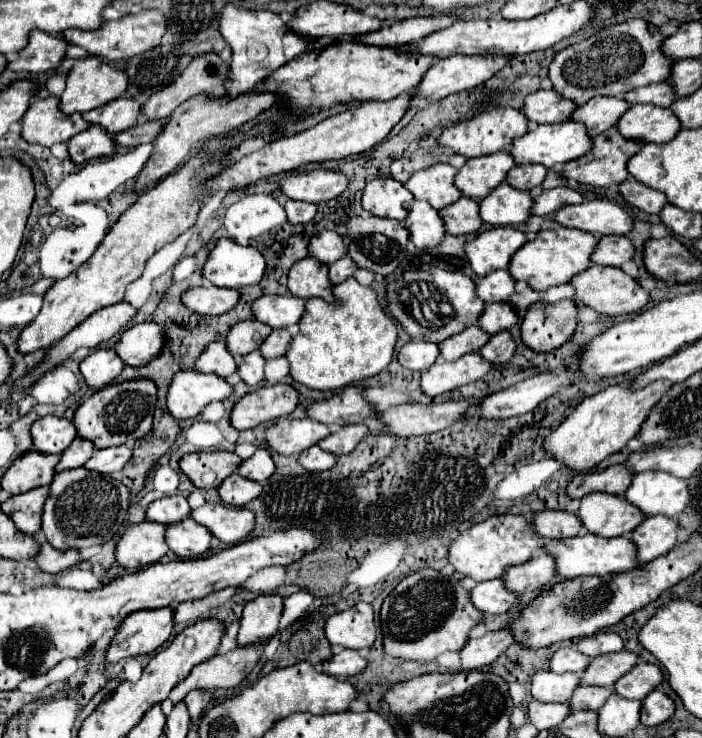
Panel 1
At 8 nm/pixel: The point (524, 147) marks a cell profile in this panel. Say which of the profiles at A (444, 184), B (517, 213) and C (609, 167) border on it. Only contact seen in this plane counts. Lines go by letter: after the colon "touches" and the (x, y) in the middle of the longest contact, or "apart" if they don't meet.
A: apart
B: apart
C: touches (585, 154)

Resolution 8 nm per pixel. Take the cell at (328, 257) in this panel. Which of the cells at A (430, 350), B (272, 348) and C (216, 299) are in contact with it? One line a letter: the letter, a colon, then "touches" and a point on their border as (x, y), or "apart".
A: apart
B: apart
C: apart

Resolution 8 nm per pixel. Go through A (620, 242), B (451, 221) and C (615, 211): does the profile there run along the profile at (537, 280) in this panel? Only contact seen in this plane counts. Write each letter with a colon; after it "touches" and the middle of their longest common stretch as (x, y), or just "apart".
A: touches (593, 250)
B: apart
C: touches (574, 227)

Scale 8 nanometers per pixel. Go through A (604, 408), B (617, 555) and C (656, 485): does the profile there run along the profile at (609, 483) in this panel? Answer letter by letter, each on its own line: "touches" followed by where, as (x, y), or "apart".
A: touches (584, 471)
B: apart
C: touches (629, 484)

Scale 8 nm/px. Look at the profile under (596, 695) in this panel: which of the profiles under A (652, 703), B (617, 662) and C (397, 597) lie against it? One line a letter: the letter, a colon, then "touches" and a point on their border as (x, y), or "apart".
A: apart
B: touches (596, 685)
C: apart

